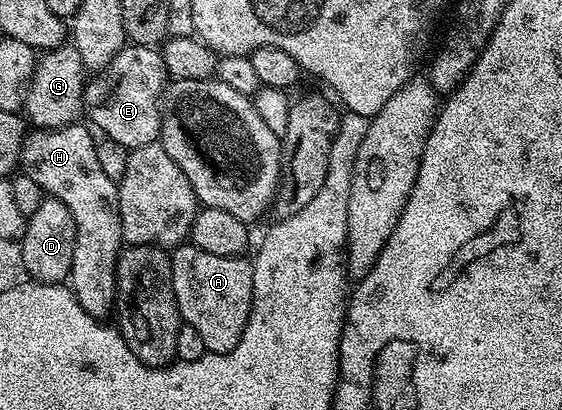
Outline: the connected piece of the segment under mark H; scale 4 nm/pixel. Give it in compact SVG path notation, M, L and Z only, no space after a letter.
M77 122L61 128L38 128L29 131L24 137L24 145L20 151L19 167L22 169L23 175L34 178L34 182L38 182L38 186L42 186L45 194L58 198L58 202L62 202L66 205L66 210L70 210L76 223L70 287L82 308L86 310L86 314L103 321L105 318L111 317L114 312L116 263L122 251L124 235L118 210L117 181L106 178L96 153L97 137L92 137L82 125L83 123Z

